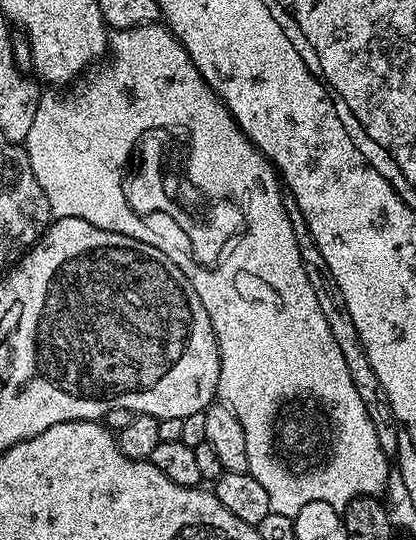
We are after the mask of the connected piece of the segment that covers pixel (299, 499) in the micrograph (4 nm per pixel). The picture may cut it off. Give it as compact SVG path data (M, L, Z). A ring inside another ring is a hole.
M152 24L114 31L109 38L110 58L111 62L104 61L102 64L96 65L74 87L76 90L73 94L58 98L55 94L44 93L39 99L37 116L33 116L33 124L25 139L25 149L31 161L33 176L37 176L37 184L41 184L41 192L45 192L45 196L49 200L52 215L55 218L85 220L105 232L117 232L121 236L129 236L133 240L141 240L145 244L156 246L161 252L165 252L165 256L169 260L173 260L173 264L177 264L177 268L181 268L181 272L185 272L189 284L193 284L193 292L197 292L197 296L201 296L201 304L207 306L207 315L213 324L213 332L219 349L218 401L231 409L237 416L241 428L245 428L245 452L249 456L247 473L252 474L262 484L265 492L269 492L271 512L294 519L297 512L301 512L301 508L305 508L305 504L313 504L315 500L321 500L335 510L343 512L356 500L382 495L387 487L393 466L392 463L391 465L387 463L390 462L389 456L383 451L381 444L377 444L377 432L373 432L373 420L369 420L369 412L365 412L365 403L361 401L357 387L349 377L349 367L345 364L345 356L341 356L341 348L337 348L337 340L333 340L333 332L329 332L329 323L317 305L317 296L313 293L312 285L309 284L309 276L305 276L305 264L301 264L297 236L293 236L293 224L285 212L284 191L281 189L281 182L276 171L270 163L260 168L259 174L250 183L252 184L251 191L246 192L240 202L209 202L209 200L237 200L242 196L239 191L245 191L243 189L249 185L249 178L244 174L240 175L237 170L239 162L237 160L231 162L231 154L227 156L225 150L219 148L219 144L211 144L211 142L221 142L221 136L215 136L215 140L211 140L213 138L211 126L207 126L207 130L203 130L203 126L199 126L199 130L195 130L197 120L199 122L219 122L219 116L221 116L221 122L223 122L223 113L227 111L223 101L212 92L210 84L204 80L201 72L197 72L193 60L185 52L181 43L171 35L171 31L167 29L166 25ZM161 126L185 128L187 132L193 134L193 148L195 150L193 150L189 178L177 190L177 194L171 198L171 202L126 202L120 195L121 170L125 165L125 160L139 146L139 142L143 140L145 134L155 132L155 128L161 128ZM151 222L163 222L164 228L171 230L171 234L162 234L157 227L151 226Z

